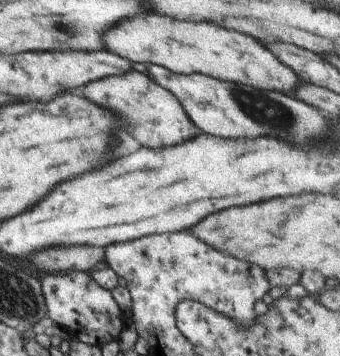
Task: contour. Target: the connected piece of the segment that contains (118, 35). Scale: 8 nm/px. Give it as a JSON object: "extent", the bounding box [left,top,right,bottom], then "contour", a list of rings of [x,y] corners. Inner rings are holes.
{"extent":[102,17,302,95],"contour":[[[134,17],[124,19],[104,29],[102,41],[110,53],[116,53],[132,63],[156,63],[174,73],[202,73],[214,79],[242,83],[254,89],[276,91],[294,95],[292,91],[302,85],[300,77],[287,65],[282,65],[264,45],[248,35],[222,29],[218,25],[198,21],[170,21],[168,17]]]}

